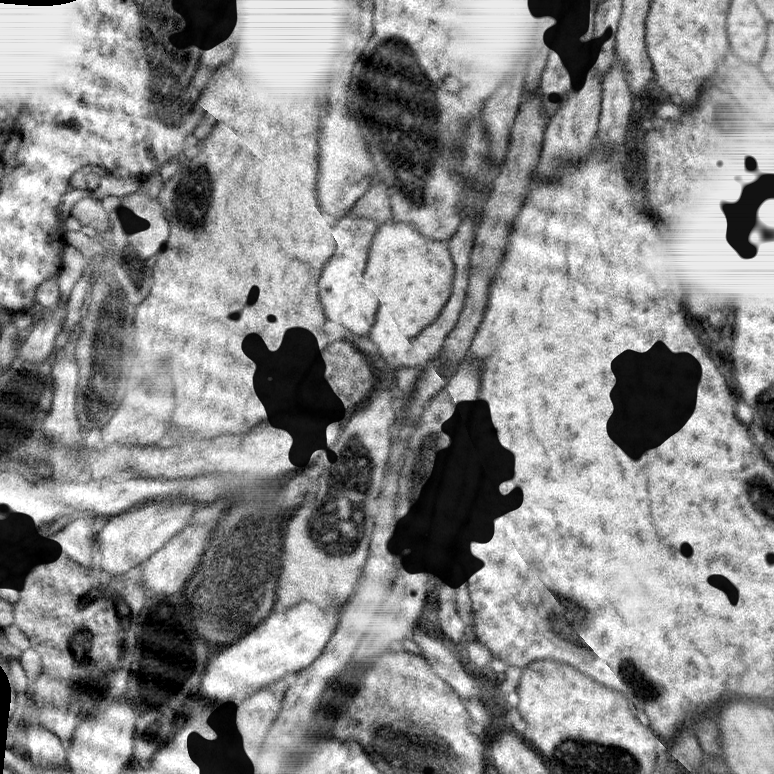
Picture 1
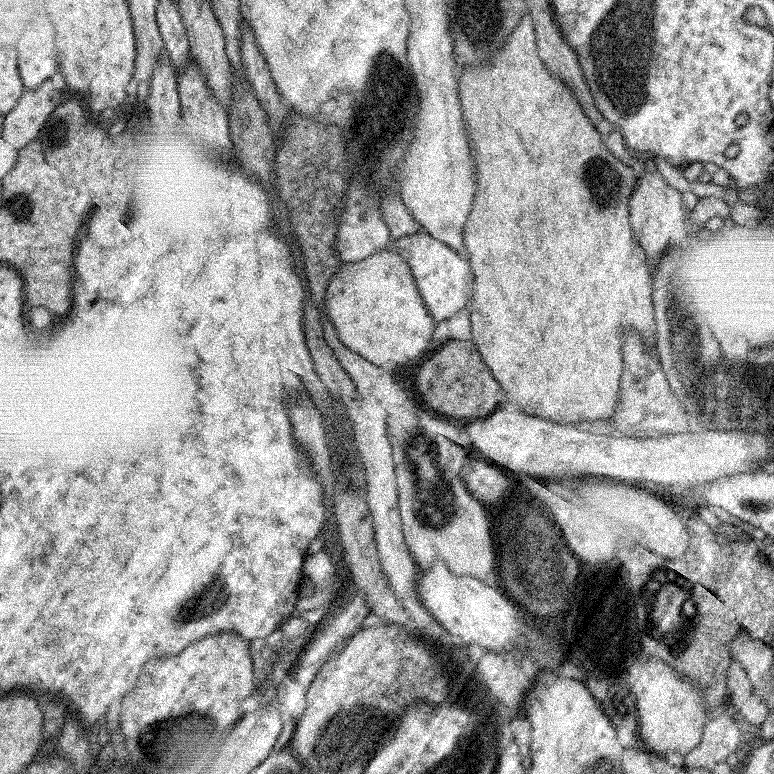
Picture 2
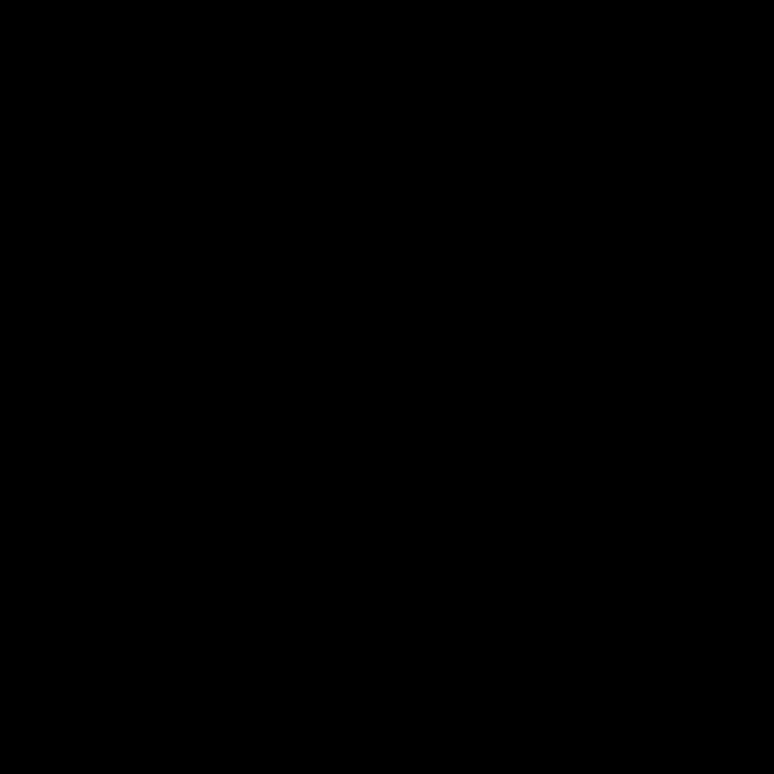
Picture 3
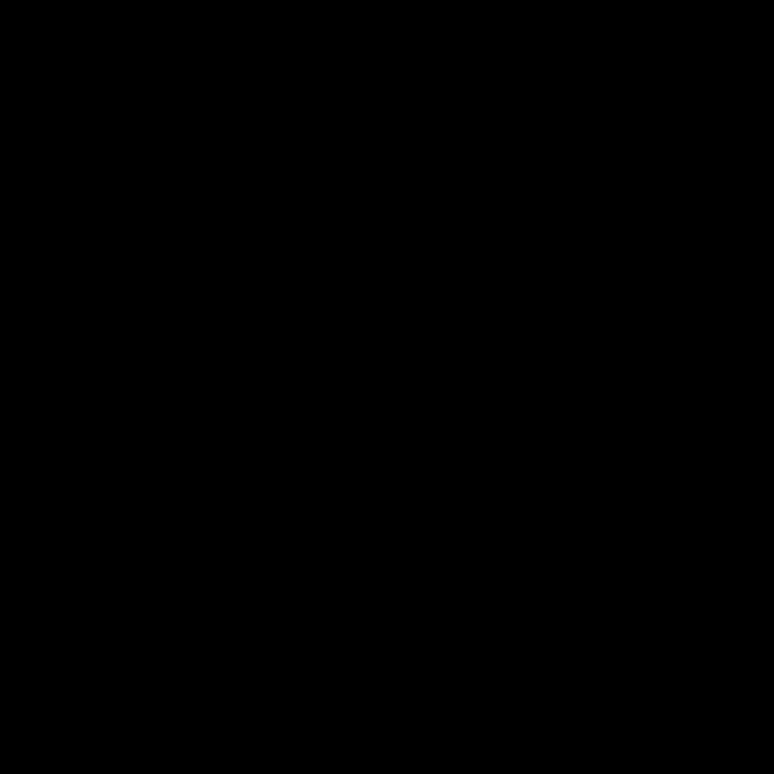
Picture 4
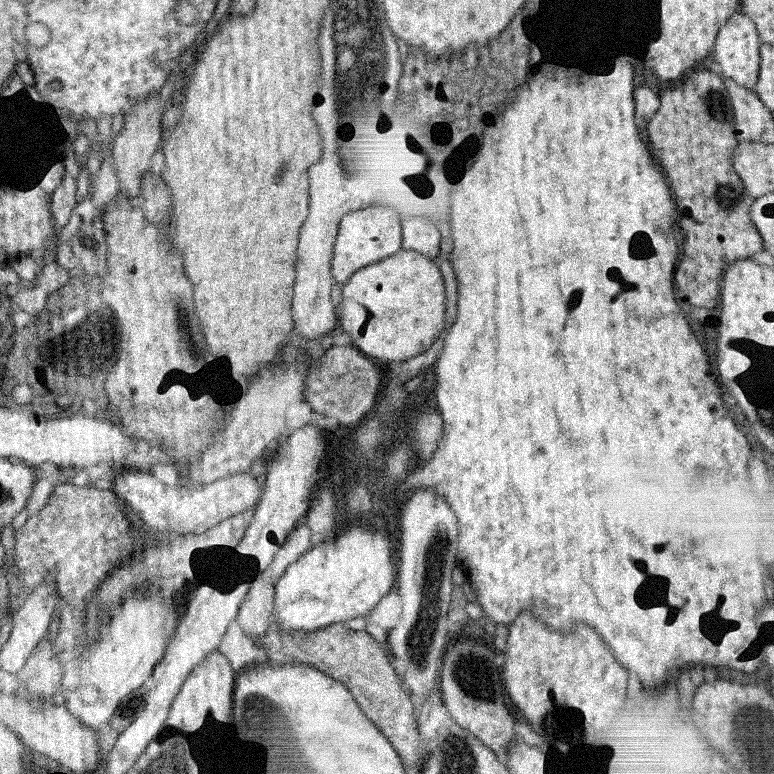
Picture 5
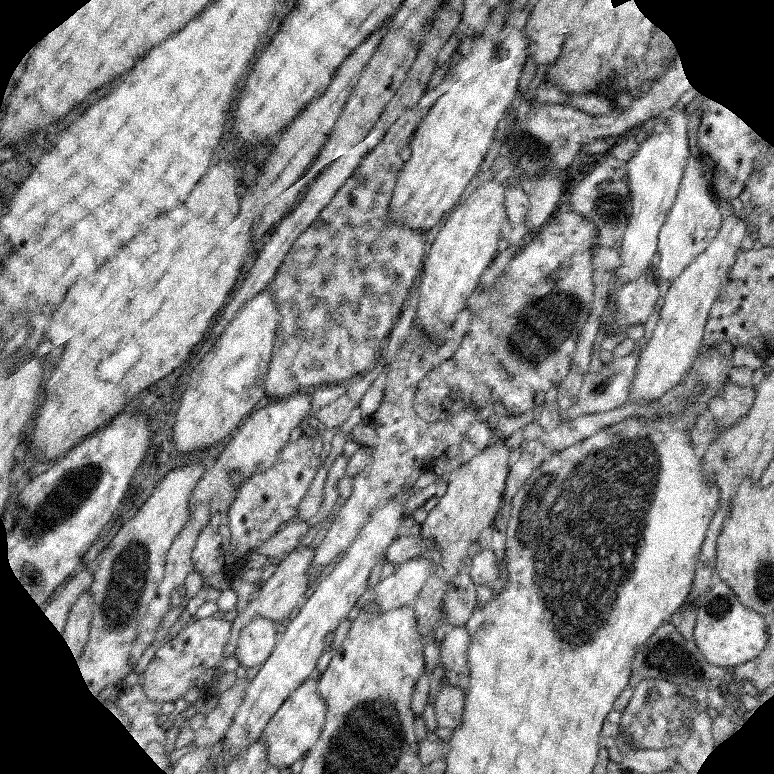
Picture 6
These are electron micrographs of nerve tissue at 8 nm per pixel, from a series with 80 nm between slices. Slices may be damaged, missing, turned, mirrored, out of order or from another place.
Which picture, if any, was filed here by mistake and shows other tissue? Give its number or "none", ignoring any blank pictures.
6

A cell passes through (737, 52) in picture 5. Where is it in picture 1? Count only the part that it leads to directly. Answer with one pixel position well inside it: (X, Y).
(747, 25)

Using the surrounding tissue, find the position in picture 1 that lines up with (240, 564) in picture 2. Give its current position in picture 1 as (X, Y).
(528, 586)

